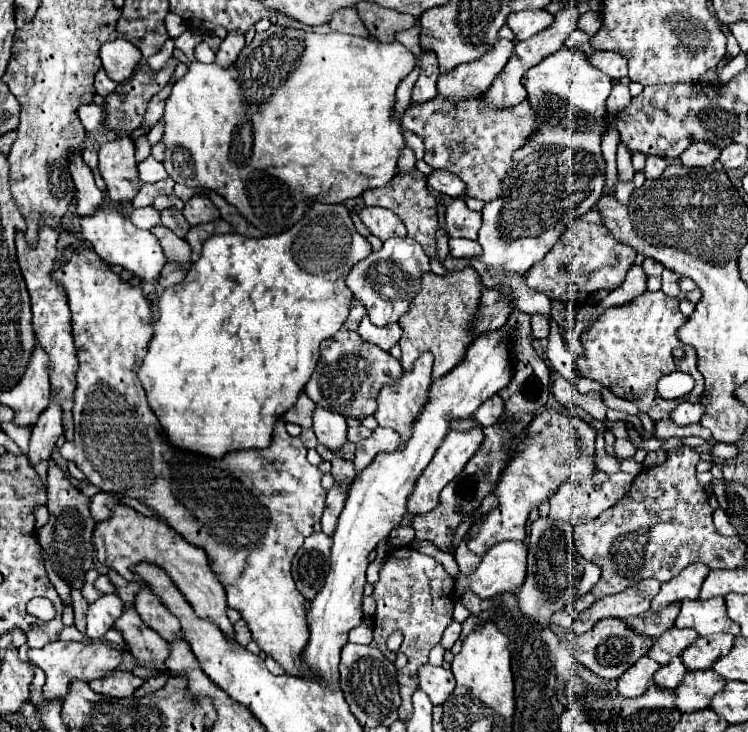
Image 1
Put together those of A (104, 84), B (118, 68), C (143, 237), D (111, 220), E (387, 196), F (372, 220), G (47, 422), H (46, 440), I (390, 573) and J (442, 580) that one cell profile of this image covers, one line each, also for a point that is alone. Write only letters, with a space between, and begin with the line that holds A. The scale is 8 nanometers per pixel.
A
B
C D
E
F
G H
I J

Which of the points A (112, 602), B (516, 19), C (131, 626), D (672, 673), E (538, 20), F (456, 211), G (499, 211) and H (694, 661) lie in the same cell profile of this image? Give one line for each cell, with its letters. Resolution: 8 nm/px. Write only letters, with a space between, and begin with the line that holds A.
A
B E
C
D
F
G
H

